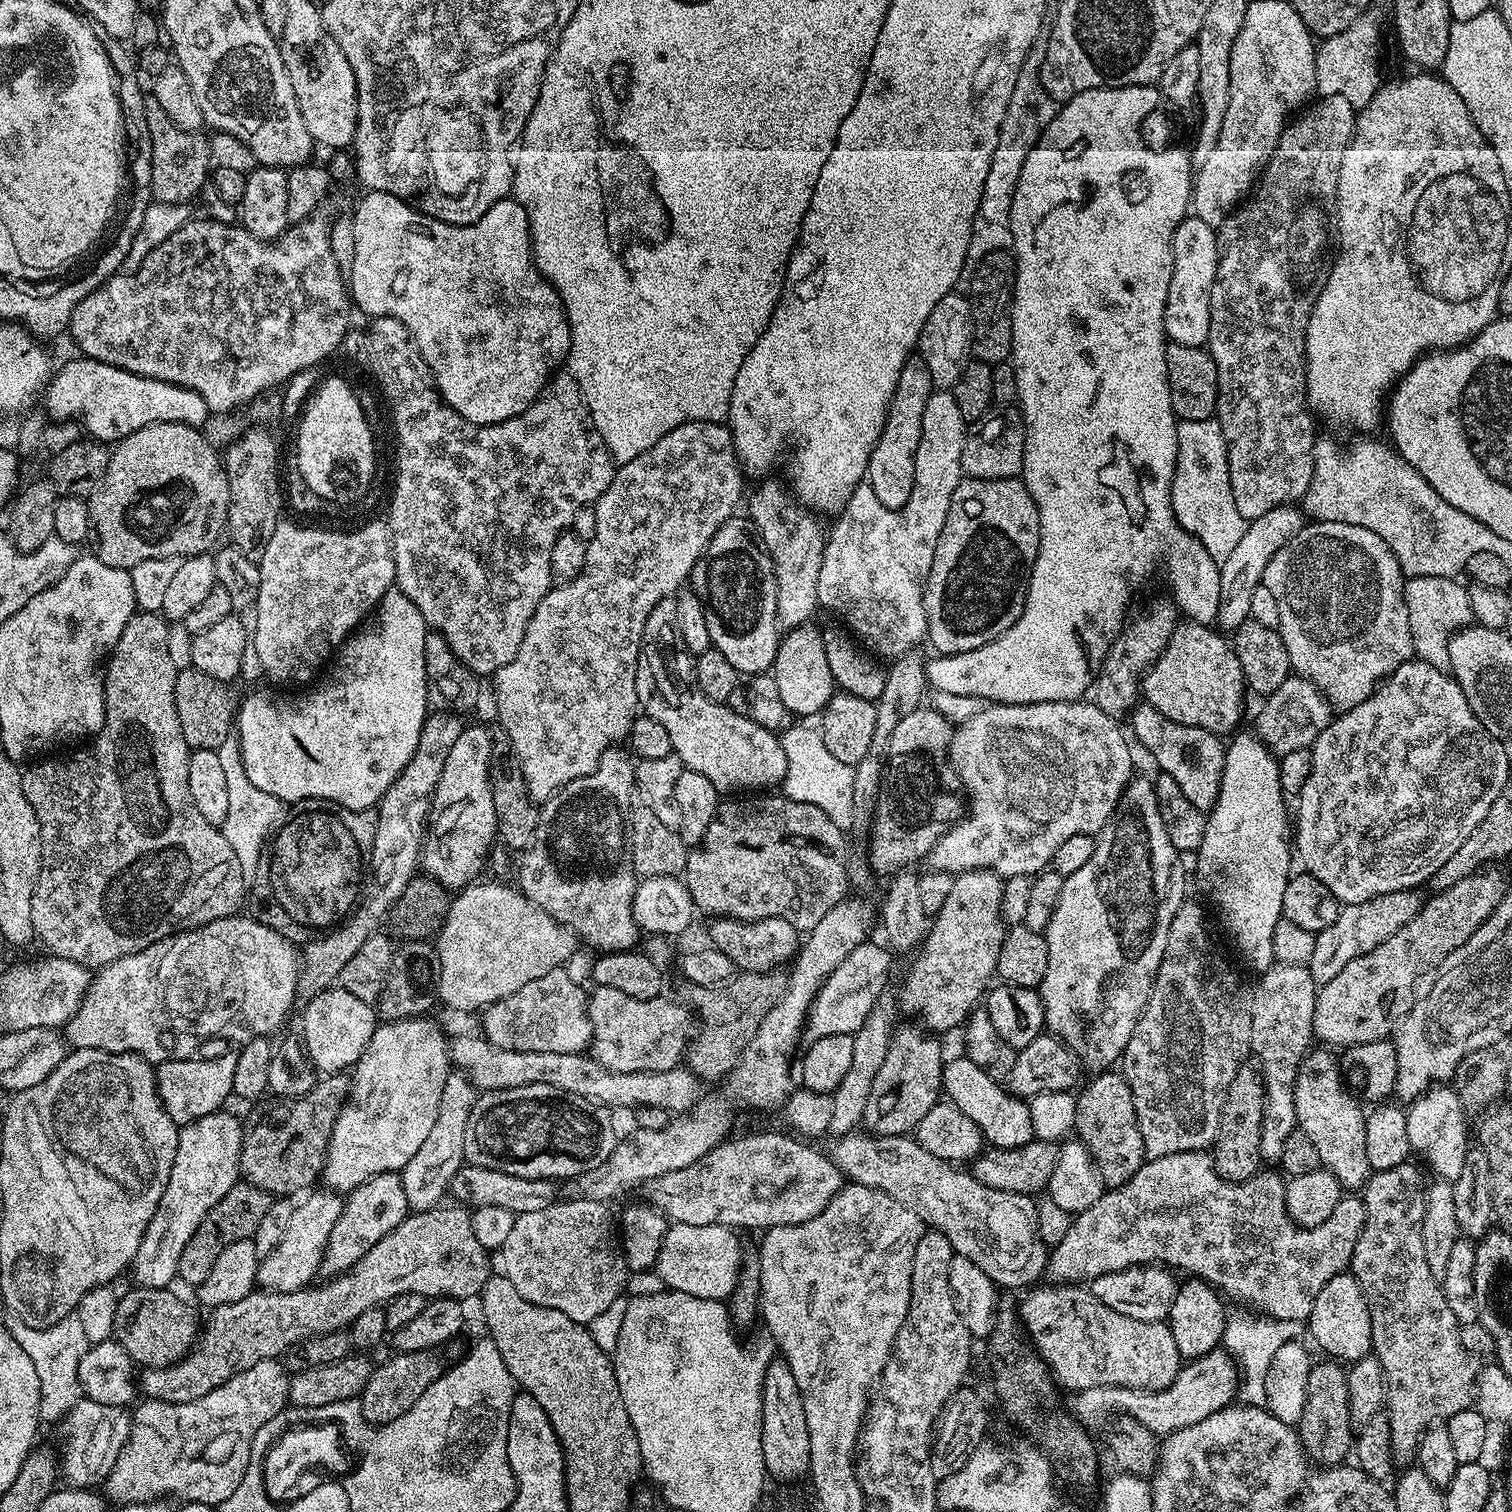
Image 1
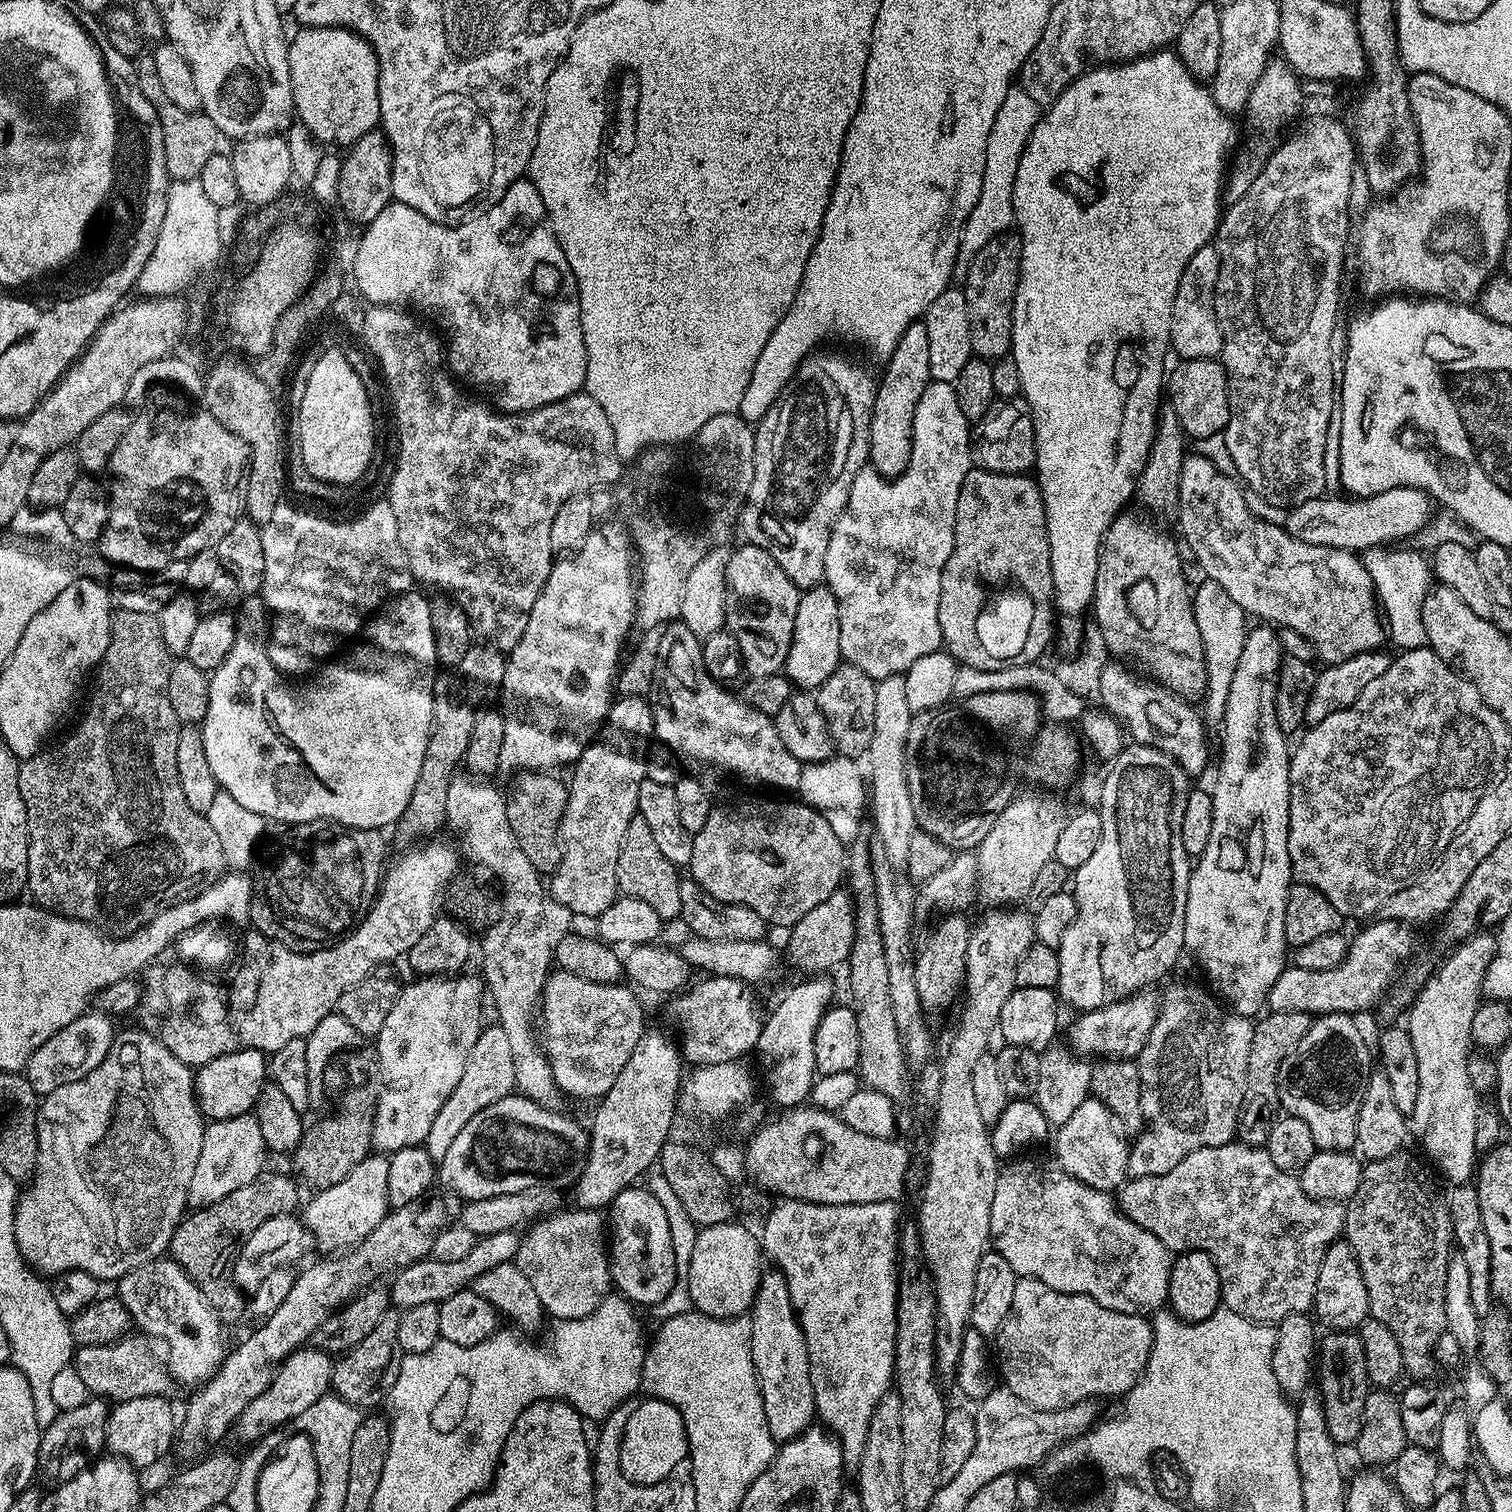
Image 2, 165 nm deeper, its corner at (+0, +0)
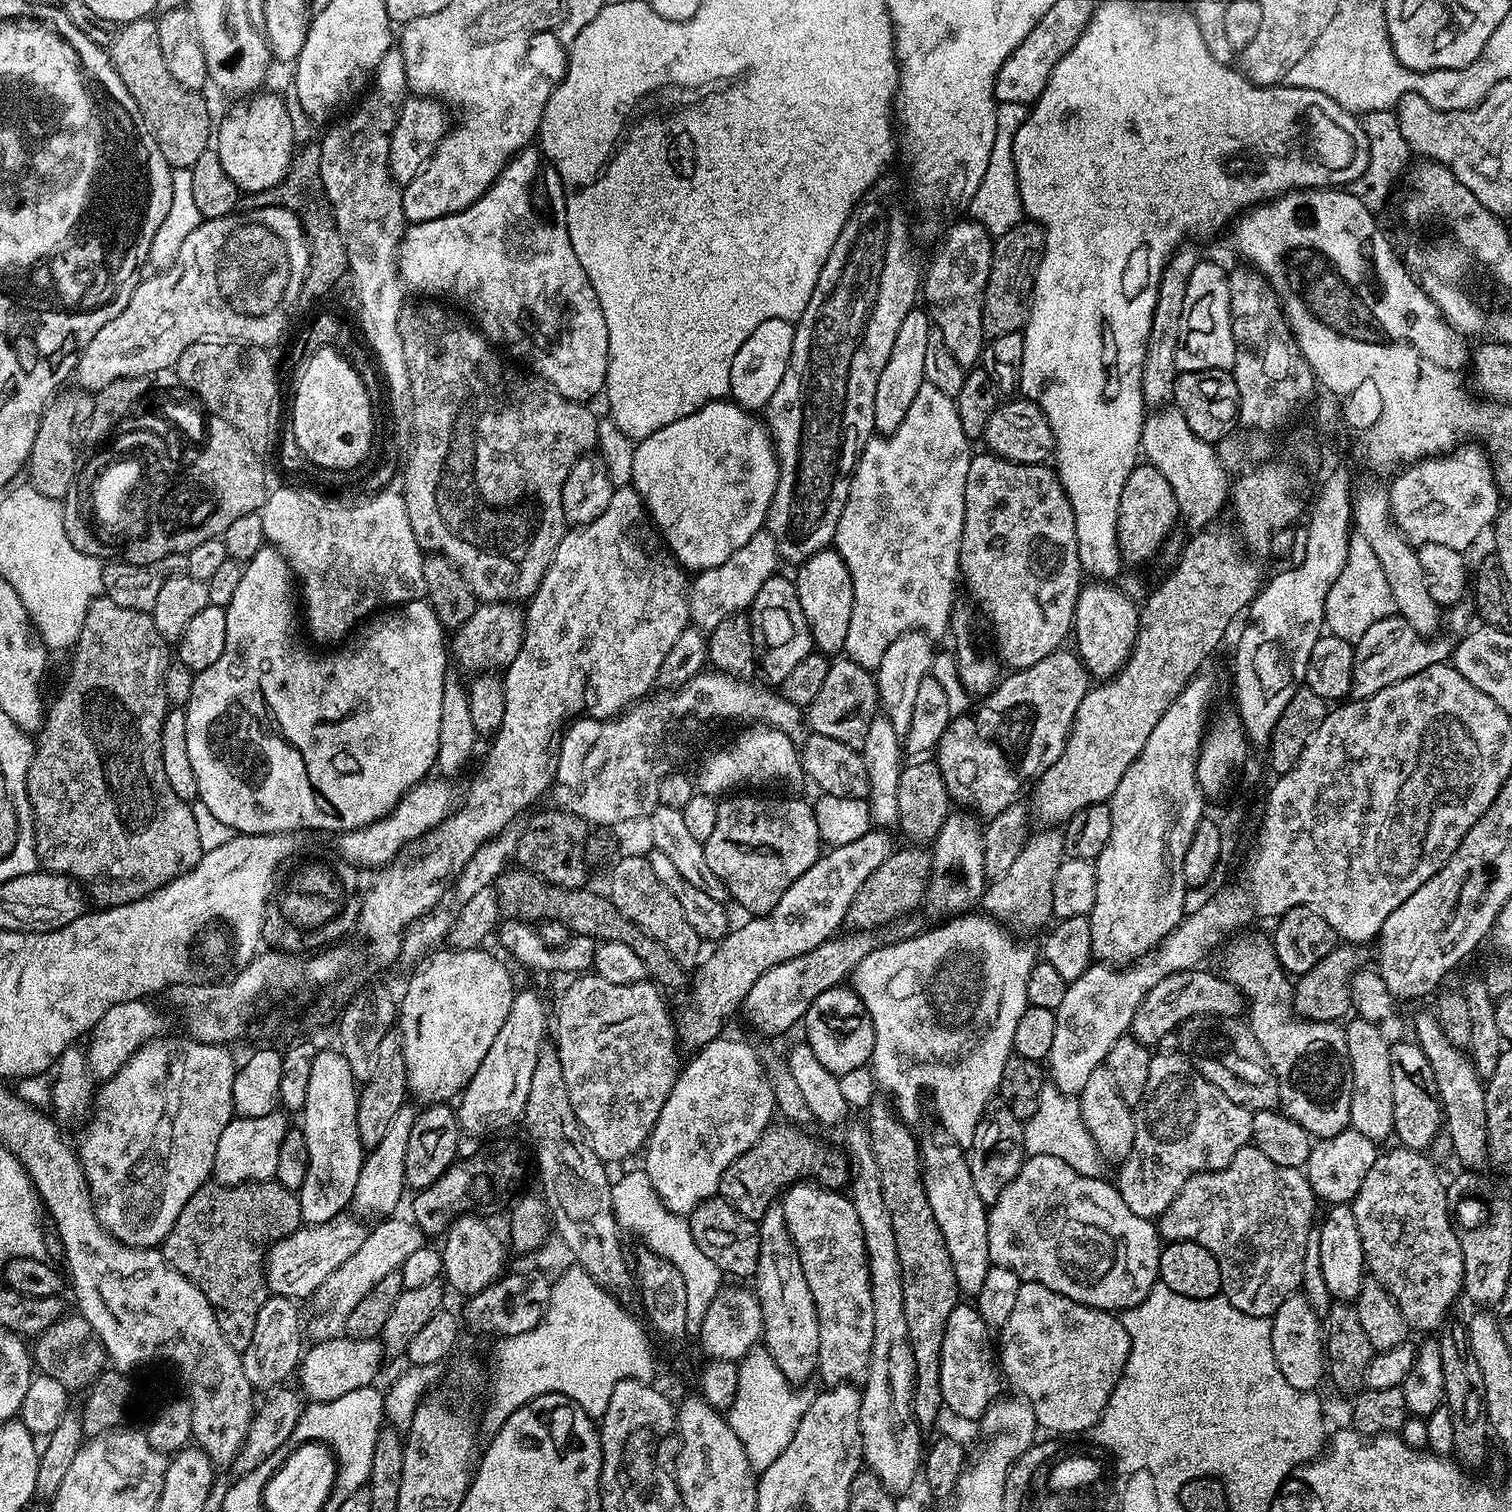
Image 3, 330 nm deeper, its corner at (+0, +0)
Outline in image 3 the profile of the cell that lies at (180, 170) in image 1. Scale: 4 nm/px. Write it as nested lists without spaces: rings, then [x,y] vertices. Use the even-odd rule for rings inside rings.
[[[145,18],[119,25],[107,49],[114,62],[114,70],[118,70],[123,85],[130,90],[131,97],[138,104],[139,116],[154,134],[158,150],[162,150],[162,158],[166,158],[172,169],[192,169],[198,157],[210,147],[214,136],[214,119],[208,113],[208,104],[203,100],[203,95],[191,92],[175,80],[174,74],[170,74],[162,59],[156,20]]]

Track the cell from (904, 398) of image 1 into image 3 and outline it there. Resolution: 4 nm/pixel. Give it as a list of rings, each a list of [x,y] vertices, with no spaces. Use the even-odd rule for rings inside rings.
[[[920,306],[912,308],[902,321],[894,338],[894,350],[890,350],[890,362],[886,362],[882,378],[878,378],[878,390],[874,390],[874,426],[879,435],[889,436],[898,430],[898,426],[902,426],[902,418],[906,418],[906,410],[910,410],[914,403],[918,386],[925,384],[926,346],[933,331],[934,325],[927,311]]]

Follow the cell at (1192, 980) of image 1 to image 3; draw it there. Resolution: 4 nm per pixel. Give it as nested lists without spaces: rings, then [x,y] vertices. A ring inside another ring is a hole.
[[[1179,1051],[1156,1052],[1150,1062],[1150,1078],[1146,1078],[1146,1090],[1138,1105],[1134,1146],[1119,1165],[1120,1177],[1114,1180],[1122,1194],[1122,1202],[1142,1218],[1155,1221],[1178,1198],[1188,1179],[1199,1172],[1222,1170],[1238,1154],[1249,1147],[1252,1139],[1253,1109],[1244,1108],[1238,1102],[1226,1098],[1218,1086],[1214,1086],[1195,1068],[1191,1060]]]

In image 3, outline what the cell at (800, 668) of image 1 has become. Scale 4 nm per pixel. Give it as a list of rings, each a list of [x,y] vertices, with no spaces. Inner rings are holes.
[[[829,546],[808,557],[803,564],[795,569],[794,583],[798,590],[798,602],[802,602],[802,614],[806,614],[808,629],[817,652],[832,658],[844,652],[846,634],[850,630],[850,614],[854,610],[854,582],[850,578],[850,570],[835,547]]]

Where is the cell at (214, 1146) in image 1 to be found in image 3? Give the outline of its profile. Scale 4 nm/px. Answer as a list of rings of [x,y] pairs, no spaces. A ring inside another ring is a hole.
[[[277,1110],[270,1114],[262,1114],[262,1118],[242,1116],[233,1118],[222,1130],[222,1138],[218,1138],[218,1150],[214,1153],[212,1176],[218,1184],[247,1184],[249,1180],[270,1180],[278,1170],[278,1150],[282,1146],[282,1138],[286,1138],[290,1127],[289,1117]]]

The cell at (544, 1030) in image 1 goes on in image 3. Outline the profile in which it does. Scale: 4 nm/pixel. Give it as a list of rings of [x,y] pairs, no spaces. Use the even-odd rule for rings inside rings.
[[[580,974],[576,980],[560,996],[560,1005],[554,1008],[554,1032],[556,1028],[556,1041],[554,1047],[558,1058],[562,1062],[562,1078],[566,1082],[566,1090],[570,1090],[570,1106],[574,1106],[574,1114],[578,1114],[578,1122],[584,1127],[584,1133],[588,1135],[590,1146],[599,1160],[611,1162],[611,1160],[624,1160],[627,1156],[638,1153],[648,1143],[648,1137],[654,1130],[658,1116],[662,1113],[662,1106],[665,1105],[667,1096],[676,1082],[678,1073],[682,1068],[682,1059],[676,1053],[678,1049],[678,1037],[674,1023],[673,1013],[668,1013],[664,1000],[660,997],[661,989],[652,982],[637,982],[634,984],[615,984],[606,982],[606,978],[595,974]]]

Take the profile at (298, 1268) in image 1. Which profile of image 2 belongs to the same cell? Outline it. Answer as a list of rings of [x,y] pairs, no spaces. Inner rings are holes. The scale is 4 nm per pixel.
[[[370,1154],[342,1182],[329,1188],[319,1189],[316,1197],[305,1203],[302,1223],[308,1229],[309,1237],[321,1248],[321,1253],[336,1254],[341,1250],[351,1250],[361,1244],[382,1222],[384,1215],[389,1212],[388,1183],[390,1182],[390,1166],[388,1156],[384,1154]]]

